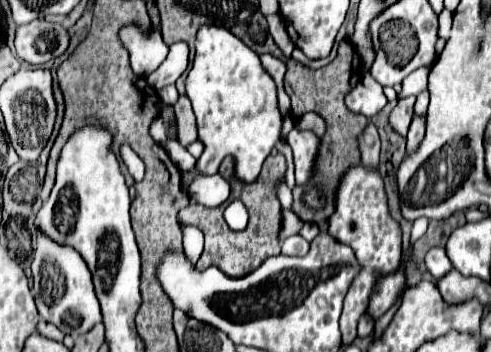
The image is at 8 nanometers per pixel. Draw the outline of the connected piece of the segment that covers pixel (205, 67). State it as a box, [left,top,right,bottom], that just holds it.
[184,26,284,186]

